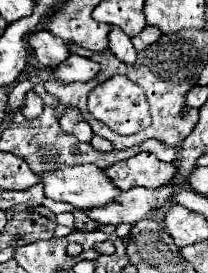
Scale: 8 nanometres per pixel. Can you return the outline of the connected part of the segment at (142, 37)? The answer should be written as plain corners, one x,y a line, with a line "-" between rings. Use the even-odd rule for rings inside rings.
146,25
144,31
142,31
140,35
132,37
132,43
134,43
134,47
136,47
138,51
142,51
142,49
148,49
150,45
154,45
154,41
158,41
160,35
162,35
162,33
160,33
158,27
150,27
150,25

